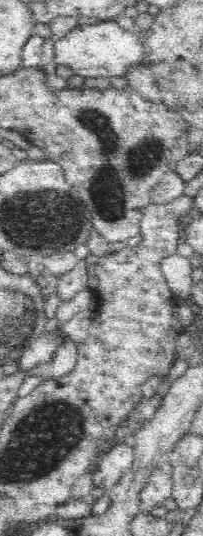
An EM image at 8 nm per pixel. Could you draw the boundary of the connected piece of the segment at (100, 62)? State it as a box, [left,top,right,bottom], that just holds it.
[53,21,145,78]

